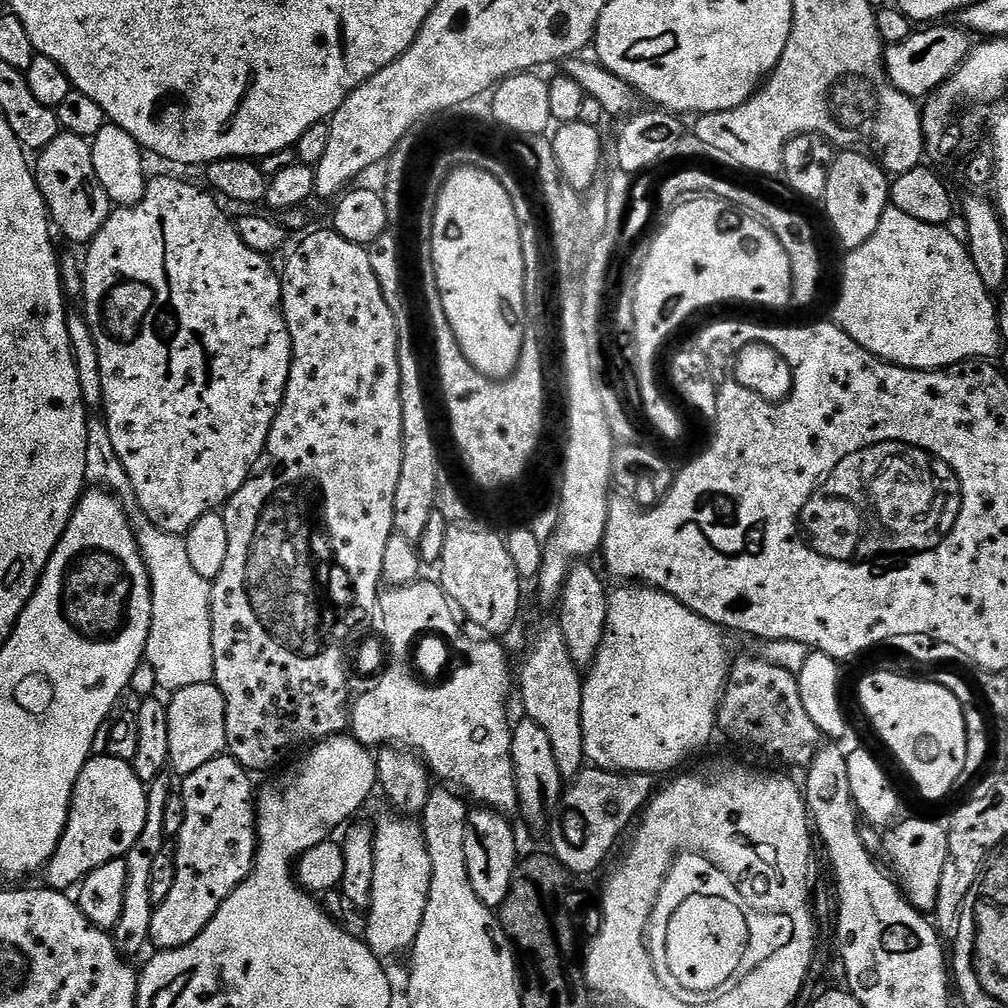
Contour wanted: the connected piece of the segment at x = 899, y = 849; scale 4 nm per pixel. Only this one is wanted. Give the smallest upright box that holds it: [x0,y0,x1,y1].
[884,820,948,914]

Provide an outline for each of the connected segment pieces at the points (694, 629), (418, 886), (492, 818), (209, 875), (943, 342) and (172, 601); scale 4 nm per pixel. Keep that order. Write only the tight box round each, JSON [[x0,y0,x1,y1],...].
[[583,586,730,772],[362,815,432,958],[466,806,518,910],[148,754,258,949],[834,206,1002,370],[130,510,213,690]]

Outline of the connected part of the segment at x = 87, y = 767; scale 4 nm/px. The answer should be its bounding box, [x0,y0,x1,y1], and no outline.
[46,754,146,890]

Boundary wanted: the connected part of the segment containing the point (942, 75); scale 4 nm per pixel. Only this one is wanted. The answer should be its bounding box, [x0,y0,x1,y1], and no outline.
[886,22,974,98]

